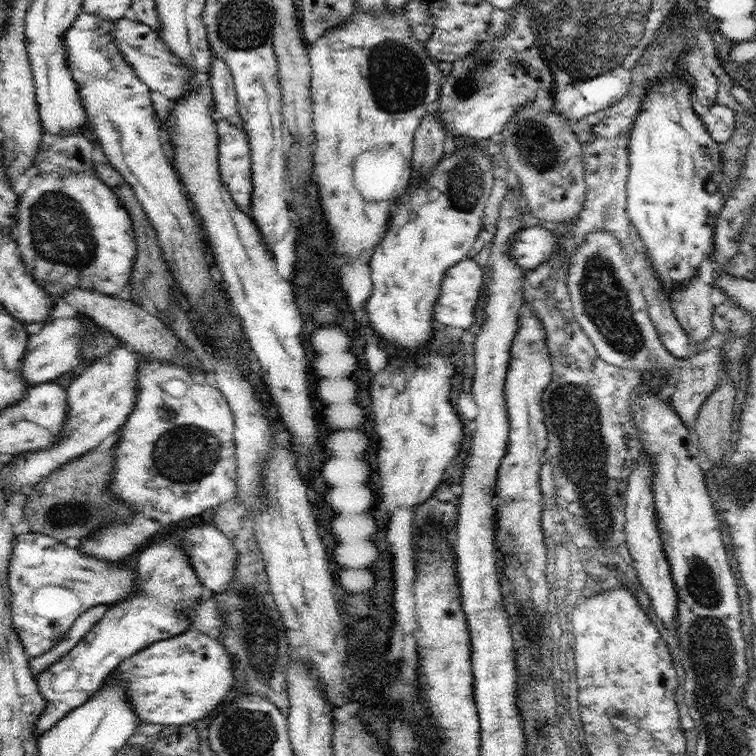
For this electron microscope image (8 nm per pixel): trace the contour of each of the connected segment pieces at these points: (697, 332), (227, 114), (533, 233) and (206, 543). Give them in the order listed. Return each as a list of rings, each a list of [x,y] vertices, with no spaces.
[[[698,276],[686,286],[670,294],[672,310],[682,330],[690,338],[690,348],[705,344],[704,340],[714,332],[712,312],[715,304],[711,301],[711,286]]]
[[[212,55],[210,61],[210,84],[214,90],[215,108],[218,115],[244,129],[244,122],[238,114],[238,102],[232,73],[220,55]]]
[[[540,226],[518,230],[509,243],[509,256],[524,270],[538,267],[542,261],[549,260],[557,250],[557,239],[548,229]]]
[[[216,525],[191,526],[186,528],[184,532],[180,532],[178,537],[182,537],[182,545],[190,557],[192,569],[196,571],[198,579],[204,588],[210,589],[213,593],[220,594],[226,592],[226,588],[230,586],[234,572],[236,572],[236,558],[238,558],[238,549],[234,547],[232,541],[216,528]]]

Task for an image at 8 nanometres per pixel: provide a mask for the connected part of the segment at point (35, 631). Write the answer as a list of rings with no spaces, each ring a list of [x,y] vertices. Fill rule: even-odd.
[[[20,534],[8,566],[10,612],[12,624],[29,658],[42,656],[68,632],[80,614],[92,606],[120,604],[128,600],[136,588],[133,560],[104,561],[82,553],[78,546],[68,548],[46,534]]]

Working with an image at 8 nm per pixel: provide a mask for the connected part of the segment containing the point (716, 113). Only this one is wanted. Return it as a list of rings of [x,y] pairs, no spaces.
[[[718,103],[710,108],[698,109],[698,116],[704,122],[706,130],[721,146],[724,146],[734,134],[736,126],[734,115],[735,112],[728,105],[720,105]]]

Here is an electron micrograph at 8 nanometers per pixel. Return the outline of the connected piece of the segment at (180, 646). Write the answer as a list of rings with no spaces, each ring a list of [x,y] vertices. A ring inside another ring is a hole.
[[[188,628],[170,640],[140,650],[118,666],[128,680],[128,694],[140,720],[182,726],[202,720],[224,702],[234,688],[234,664],[226,648],[212,638],[211,634]]]

